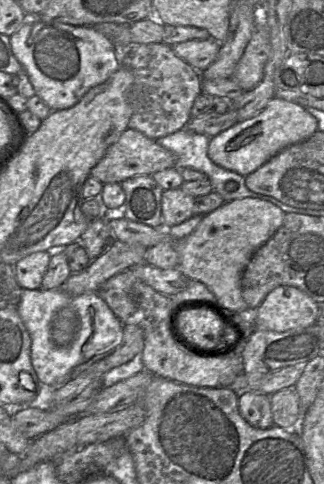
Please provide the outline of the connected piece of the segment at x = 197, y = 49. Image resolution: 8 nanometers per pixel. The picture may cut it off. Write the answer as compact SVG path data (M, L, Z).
M213 39L189 40L172 46L172 49L177 57L202 72L216 60L220 43Z

